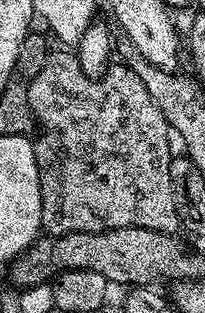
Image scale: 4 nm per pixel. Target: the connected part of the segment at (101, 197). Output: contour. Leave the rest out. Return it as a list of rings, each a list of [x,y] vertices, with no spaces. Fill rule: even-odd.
[[[54,51],[50,55],[49,61],[43,66],[43,70],[39,70],[39,74],[35,74],[29,87],[31,110],[36,127],[39,129],[35,136],[33,149],[35,150],[35,162],[39,170],[39,186],[41,187],[42,229],[53,238],[66,236],[72,232],[105,232],[108,228],[146,228],[147,230],[176,233],[182,227],[182,222],[171,182],[173,157],[169,155],[167,142],[167,132],[170,126],[165,120],[163,110],[159,110],[155,98],[151,98],[151,94],[147,94],[147,86],[143,86],[139,74],[135,74],[133,69],[124,63],[121,63],[122,65],[114,63],[105,69],[100,78],[94,78],[85,73],[72,51],[61,51],[65,52]]]

